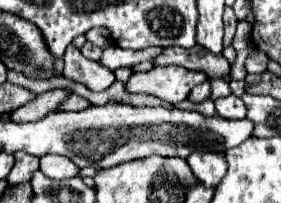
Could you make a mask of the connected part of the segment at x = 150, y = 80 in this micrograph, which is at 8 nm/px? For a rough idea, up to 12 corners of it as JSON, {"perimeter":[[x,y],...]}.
{"perimeter":[[166,65],[134,73],[126,89],[170,103],[204,81],[200,71]]}

